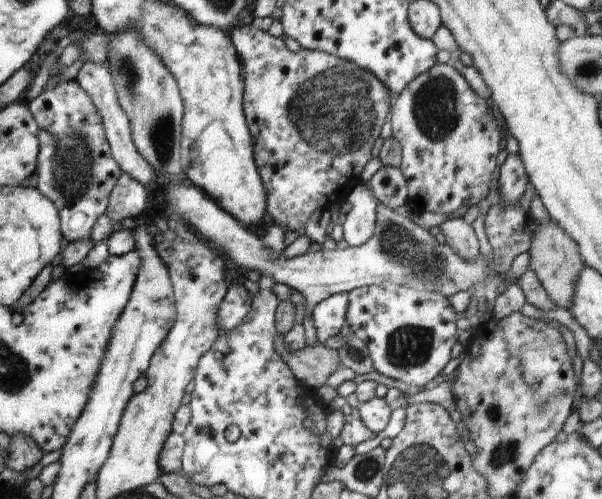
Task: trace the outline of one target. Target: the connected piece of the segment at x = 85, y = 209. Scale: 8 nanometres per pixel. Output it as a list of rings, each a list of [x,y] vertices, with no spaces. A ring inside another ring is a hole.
[[[60,80],[54,88],[48,88],[43,90],[39,96],[36,96],[34,100],[27,103],[27,106],[31,108],[32,114],[35,115],[36,123],[39,124],[39,140],[42,144],[40,150],[40,170],[36,170],[35,175],[38,176],[37,190],[43,192],[47,198],[50,198],[52,202],[60,212],[60,219],[62,220],[63,238],[68,242],[83,241],[92,239],[92,234],[96,234],[96,222],[100,222],[100,218],[104,218],[104,214],[107,214],[108,206],[111,205],[111,195],[115,191],[115,187],[118,185],[119,178],[124,174],[122,168],[116,163],[114,154],[111,151],[110,142],[107,139],[107,130],[103,123],[103,116],[99,114],[98,108],[95,106],[95,102],[88,95],[88,92],[84,90],[82,86],[76,80]]]

